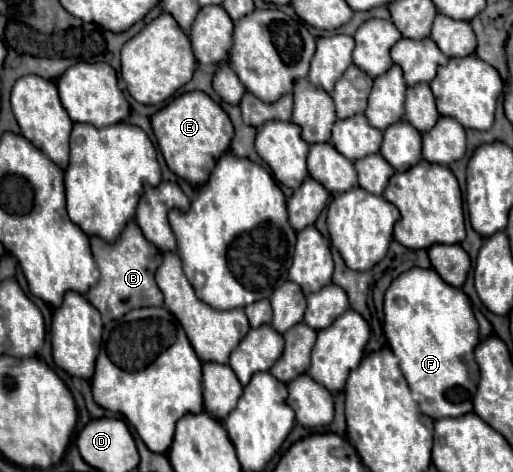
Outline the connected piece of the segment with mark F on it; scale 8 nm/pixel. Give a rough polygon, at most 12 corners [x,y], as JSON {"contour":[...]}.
{"contour":[[433,268],[385,292],[383,332],[423,414],[473,410],[479,324]]}

